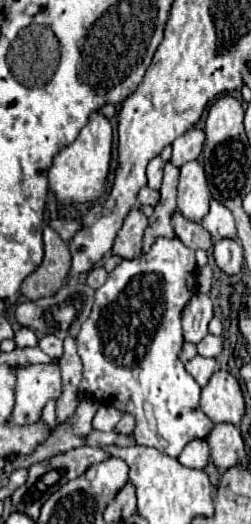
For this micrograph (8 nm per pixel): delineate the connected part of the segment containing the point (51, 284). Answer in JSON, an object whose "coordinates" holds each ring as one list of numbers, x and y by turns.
{"coordinates":[[46,227,44,229,44,261,42,265,24,279,22,283,22,295,28,301,36,301,48,295,56,295,60,287,68,283,68,273,70,273,70,251,68,245,60,239,60,235]]}

